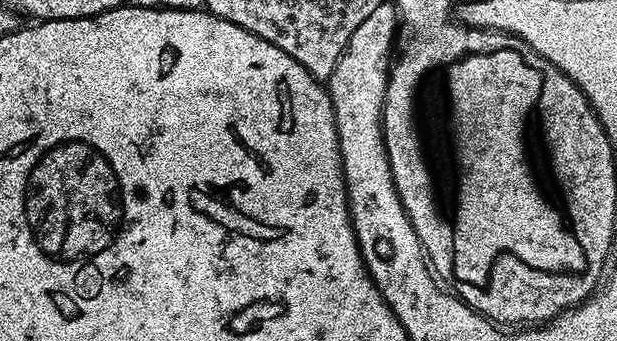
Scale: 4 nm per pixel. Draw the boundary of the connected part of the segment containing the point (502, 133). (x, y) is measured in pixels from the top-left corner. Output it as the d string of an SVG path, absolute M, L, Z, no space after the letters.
M486 54L486 58L470 58L462 66L454 66L454 164L464 178L463 188L454 192L452 221L455 239L454 277L477 283L484 278L490 260L498 250L514 250L534 266L553 270L577 269L582 266L582 253L573 238L562 232L557 215L546 206L544 193L534 183L530 162L526 159L526 117L531 116L538 101L541 84L536 68L526 70L514 54Z

